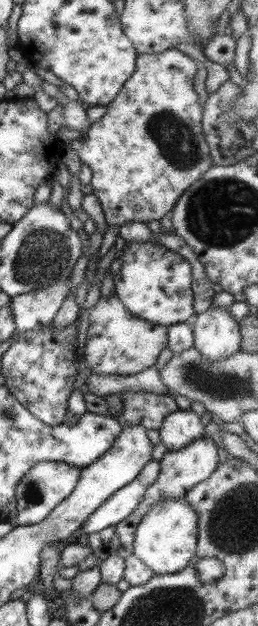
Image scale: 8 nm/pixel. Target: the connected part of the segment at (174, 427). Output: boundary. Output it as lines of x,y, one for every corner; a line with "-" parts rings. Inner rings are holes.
176,409
164,417
161,427
153,436
165,446
166,451
175,451
204,434
205,427
196,413
190,409

